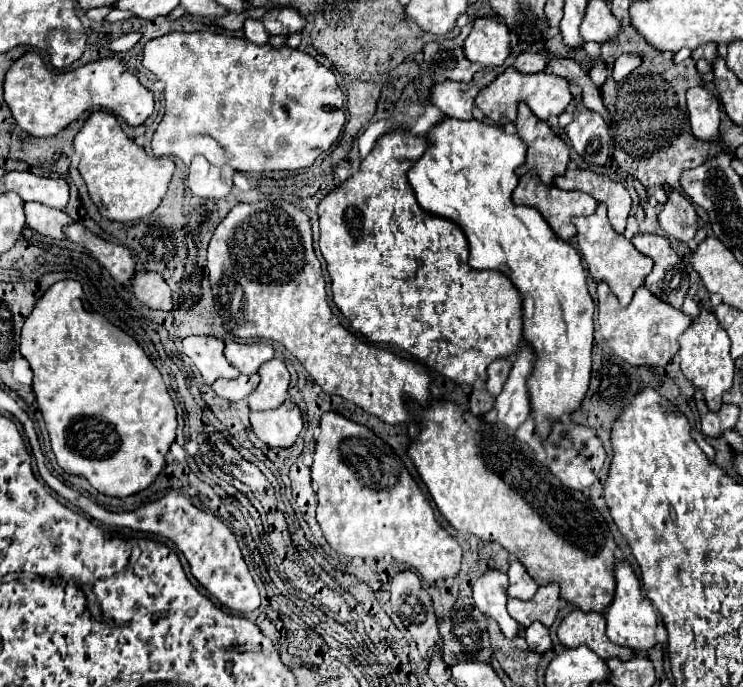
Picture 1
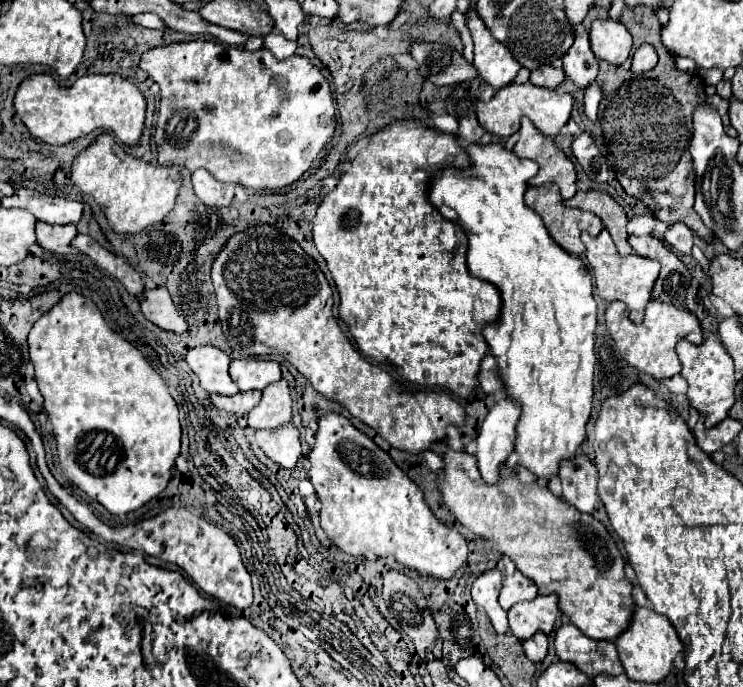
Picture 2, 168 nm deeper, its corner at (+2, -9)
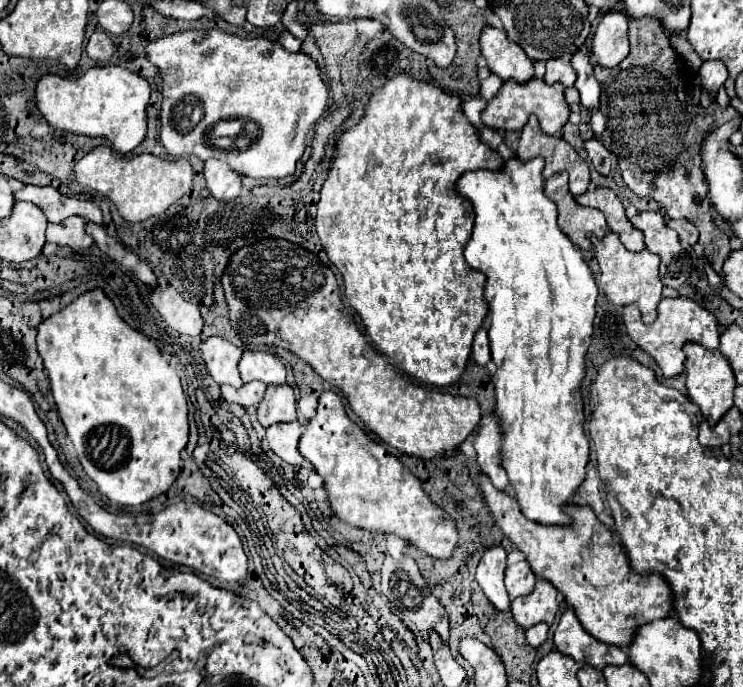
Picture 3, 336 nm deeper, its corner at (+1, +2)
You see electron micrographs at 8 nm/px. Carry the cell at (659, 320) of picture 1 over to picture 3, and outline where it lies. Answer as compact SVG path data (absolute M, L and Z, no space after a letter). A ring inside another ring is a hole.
M664 297L658 305L658 319L652 325L642 323L640 311L636 305L624 307L624 321L626 321L626 329L630 333L630 339L656 359L664 377L676 377L676 375L684 373L684 361L686 361L684 351L682 351L684 343L700 343L712 351L718 349L718 345L720 345L718 319L710 311L700 307L696 301L686 299L686 297L676 297L676 299Z

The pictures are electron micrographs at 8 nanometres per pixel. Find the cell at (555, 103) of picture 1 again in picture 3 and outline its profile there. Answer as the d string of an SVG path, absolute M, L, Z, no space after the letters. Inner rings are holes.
M532 79L526 85L518 85L516 81L506 81L500 87L498 95L488 101L488 107L482 113L482 123L496 131L520 131L528 123L530 115L538 117L540 127L546 135L560 133L560 129L568 123L570 115L570 107L564 99L562 85L546 85L540 79Z

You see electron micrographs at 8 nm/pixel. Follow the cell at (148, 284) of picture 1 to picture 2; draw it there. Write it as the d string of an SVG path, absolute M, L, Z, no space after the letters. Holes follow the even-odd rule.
M147 288L139 298L139 304L143 316L151 320L155 326L177 334L187 330L187 322L175 310L173 300L165 288L151 288L151 290Z

